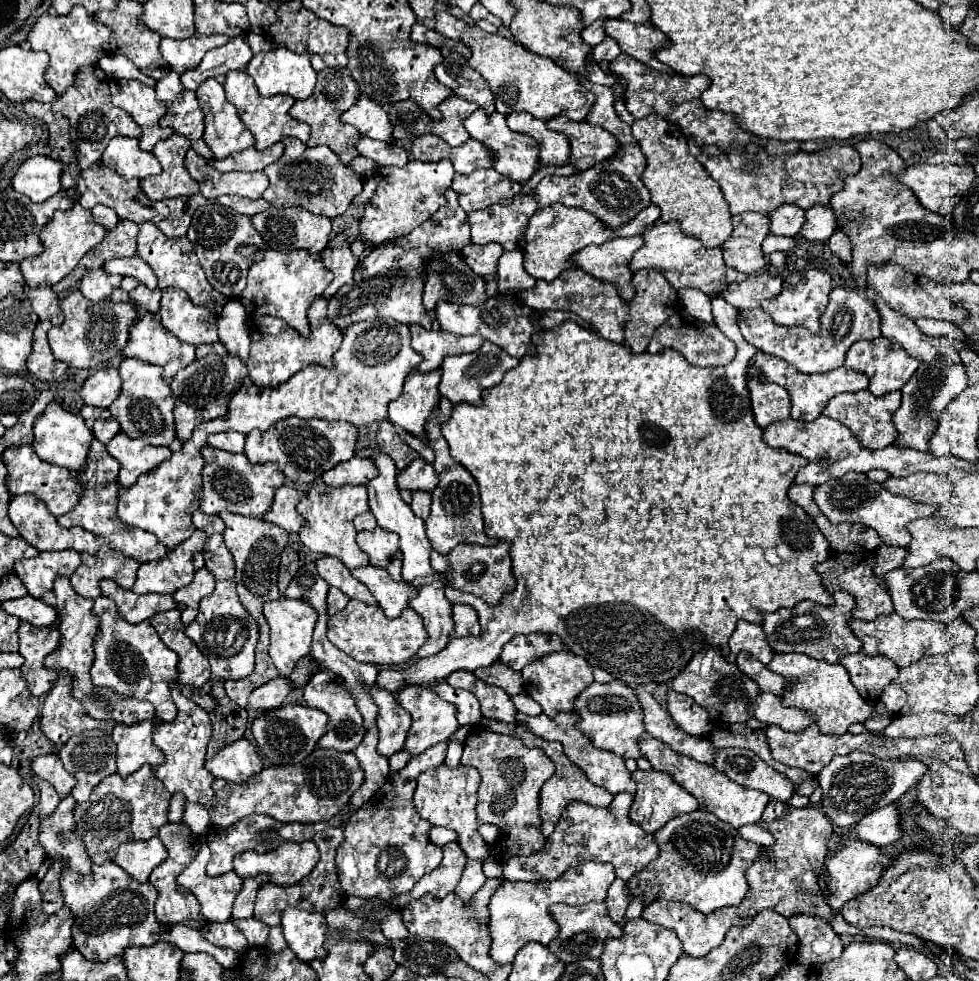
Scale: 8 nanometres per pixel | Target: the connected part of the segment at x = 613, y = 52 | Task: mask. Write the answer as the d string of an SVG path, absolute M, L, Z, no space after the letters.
M606 36L604 42L598 44L596 48L592 48L592 52L590 52L590 56L592 56L594 62L602 62L602 60L612 62L618 54L620 54L620 46L618 46L616 40L612 40L610 36Z

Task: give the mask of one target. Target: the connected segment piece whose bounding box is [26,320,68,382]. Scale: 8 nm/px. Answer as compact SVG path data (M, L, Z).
M48 320L36 324L32 354L28 356L28 362L26 362L28 372L42 382L54 382L68 370L68 366L64 362L58 364L56 358L50 352L50 346L48 346L48 340L46 340L46 334L48 334L50 328L52 328L52 324Z

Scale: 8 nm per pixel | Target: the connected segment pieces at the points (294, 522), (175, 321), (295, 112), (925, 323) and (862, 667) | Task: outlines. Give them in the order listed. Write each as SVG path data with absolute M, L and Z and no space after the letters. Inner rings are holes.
M288 486L276 488L272 508L262 518L266 522L278 524L288 532L300 532L300 528L306 524L306 520L296 512L296 502L300 500L300 496L304 496L304 492L296 488L288 488Z
M162 290L160 320L170 332L174 332L182 342L188 344L198 346L220 340L216 328L216 314L212 314L208 308L192 304L192 300L182 290Z
M326 68L320 72L318 84L310 96L310 100L296 100L294 106L290 108L292 118L296 118L298 122L304 122L310 126L310 140L306 146L314 148L314 146L328 146L332 148L332 152L338 154L340 162L346 166L350 164L352 158L358 156L356 152L356 140L360 138L360 132L356 132L356 128L352 128L350 124L342 124L340 122L340 114L346 112L358 96L358 84L352 80L352 76L348 74L348 70L334 70L334 68Z
M918 318L918 320L916 320L916 326L918 326L924 334L934 336L934 338L946 336L946 338L950 338L950 340L962 340L962 332L960 332L956 326L952 326L950 322L940 322L940 320L932 320L932 318Z
M856 652L840 662L848 670L850 680L858 690L858 694L870 704L876 702L882 690L898 676L898 666L884 656L870 658L864 656L864 652Z

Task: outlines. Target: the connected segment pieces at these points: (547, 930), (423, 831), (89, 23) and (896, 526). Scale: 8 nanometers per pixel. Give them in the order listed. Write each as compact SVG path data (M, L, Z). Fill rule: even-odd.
M584 862L576 868L568 868L564 872L564 878L556 878L552 882L508 882L500 884L500 888L490 898L490 936L492 936L492 948L490 956L496 964L510 964L516 956L516 952L526 946L528 942L540 942L546 946L556 934L558 926L548 914L548 908L552 904L560 902L582 906L590 902L604 902L606 892L610 884L614 882L616 874L612 864L600 864L600 862Z
M436 744L432 748L428 748L426 752L422 752L420 756L414 756L400 772L394 772L388 776L388 780L384 782L384 786L376 792L374 798L370 798L362 808L358 808L350 820L344 826L344 842L340 844L340 848L336 850L336 872L338 872L338 880L344 888L344 892L348 896L358 896L358 898L374 898L380 896L382 900L392 898L394 894L400 892L408 892L424 874L432 872L440 860L442 860L442 852L440 846L434 846L432 842L428 842L428 822L420 820L418 812L414 810L412 804L412 794L416 788L416 776L428 768L440 766L440 762L444 762L446 758L446 744Z
M80 6L72 8L72 12L66 16L58 16L50 12L42 14L28 32L28 42L32 50L46 50L50 54L50 64L44 72L44 78L48 80L48 84L52 84L58 96L64 94L74 84L76 74L82 66L94 66L102 56L110 52L108 38L110 38L108 26L94 20L94 16L84 12L84 8Z
M848 472L840 480L828 480L816 486L814 500L830 522L860 522L864 526L874 528L882 542L890 546L908 546L910 536L906 524L918 518L930 518L936 512L936 508L928 504L918 504L904 496L892 496L890 492L884 492L884 488L878 482L872 482L858 472Z

